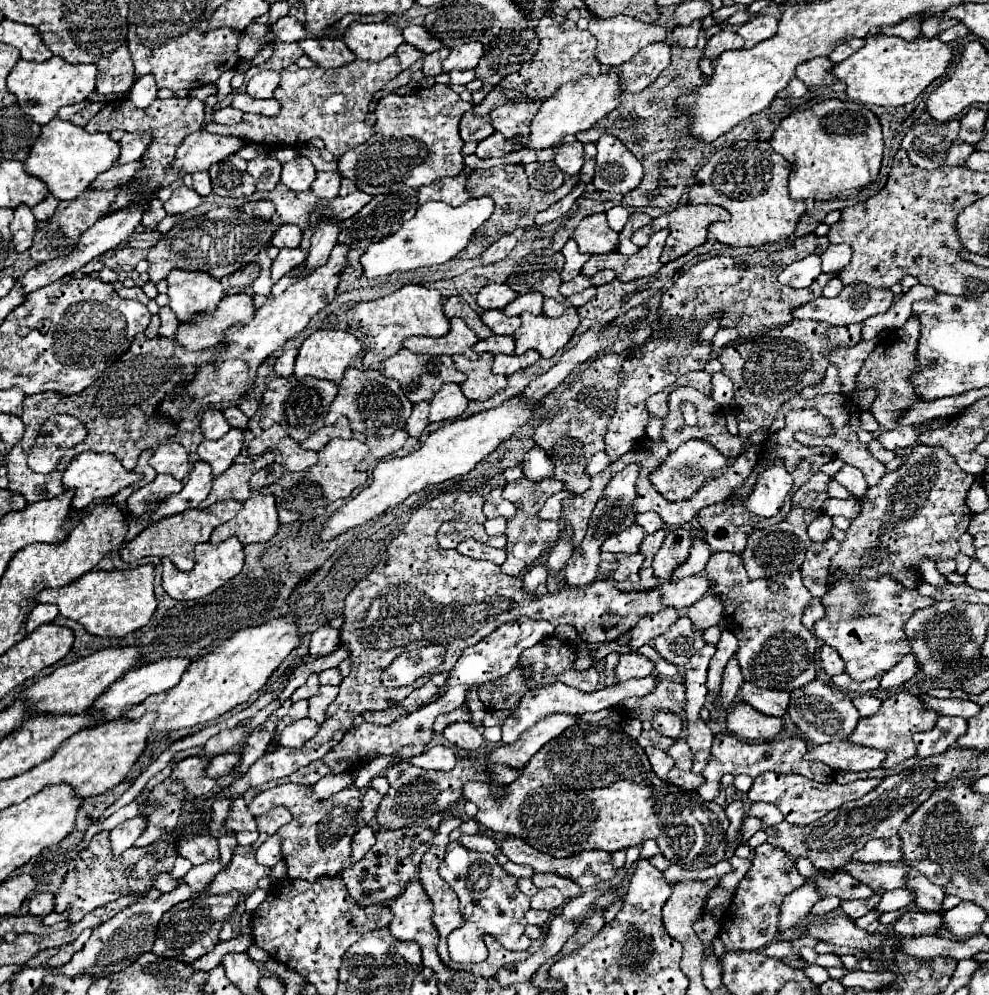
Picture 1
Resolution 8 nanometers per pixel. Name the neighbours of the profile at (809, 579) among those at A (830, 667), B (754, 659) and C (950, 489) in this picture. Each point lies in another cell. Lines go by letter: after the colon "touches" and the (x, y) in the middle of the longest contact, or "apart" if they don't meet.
A: apart
B: touches (804, 585)
C: touches (830, 564)

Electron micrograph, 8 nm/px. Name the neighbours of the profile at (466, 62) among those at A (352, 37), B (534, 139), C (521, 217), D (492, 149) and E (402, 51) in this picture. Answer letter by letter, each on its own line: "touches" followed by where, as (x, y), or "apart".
A: apart
B: apart
C: apart
D: apart
E: apart

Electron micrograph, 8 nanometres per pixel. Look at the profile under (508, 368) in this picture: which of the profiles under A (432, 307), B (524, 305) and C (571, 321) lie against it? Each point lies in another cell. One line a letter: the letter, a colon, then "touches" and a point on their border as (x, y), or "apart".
A: apart
B: apart
C: touches (529, 350)

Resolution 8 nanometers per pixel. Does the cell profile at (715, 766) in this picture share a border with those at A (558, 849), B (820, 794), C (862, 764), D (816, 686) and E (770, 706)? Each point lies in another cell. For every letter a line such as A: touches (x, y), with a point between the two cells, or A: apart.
A: touches (702, 797)
B: touches (790, 773)
C: touches (817, 761)
D: touches (804, 739)
E: apart

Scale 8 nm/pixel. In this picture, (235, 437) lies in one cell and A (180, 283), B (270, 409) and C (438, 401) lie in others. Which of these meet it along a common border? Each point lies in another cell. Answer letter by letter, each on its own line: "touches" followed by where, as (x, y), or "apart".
A: apart
B: apart
C: apart

